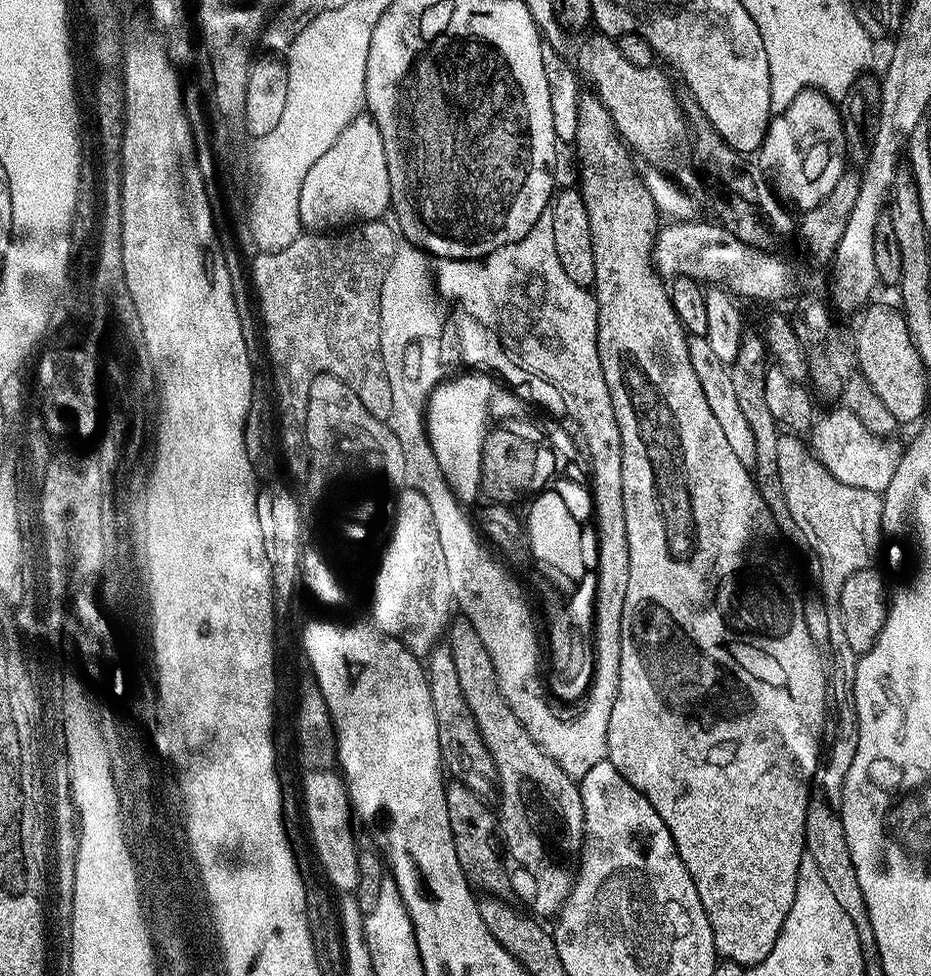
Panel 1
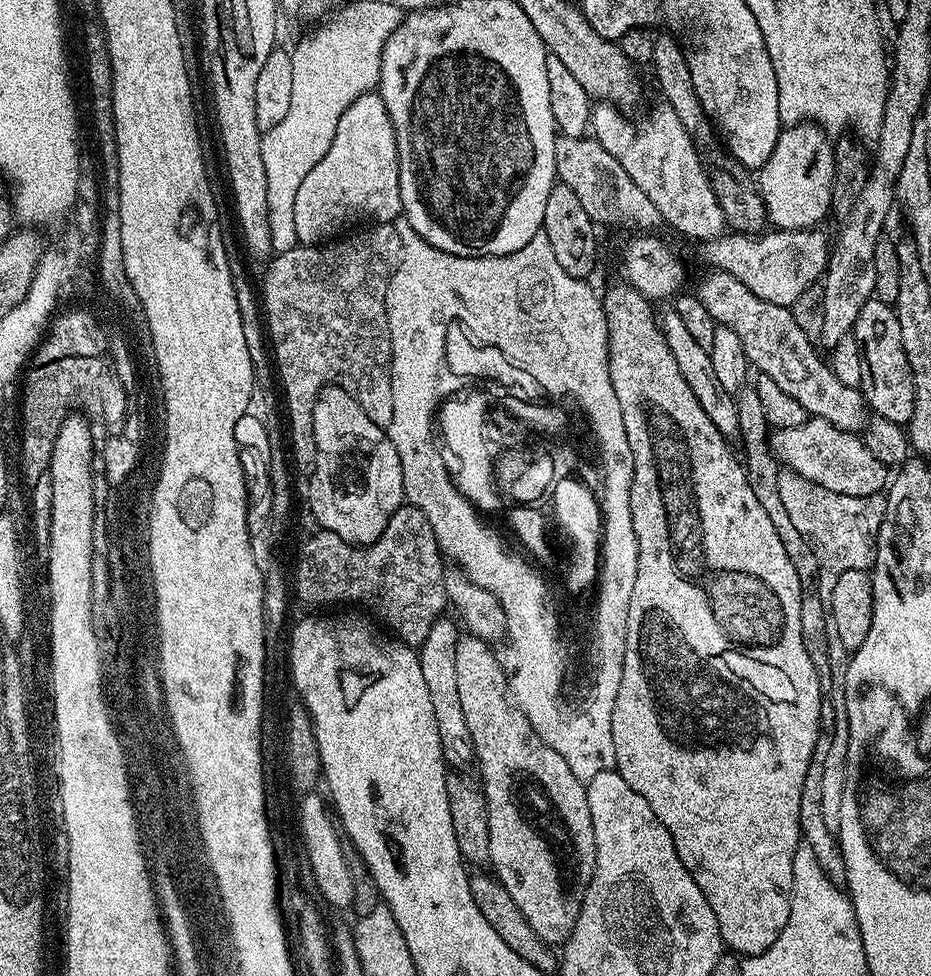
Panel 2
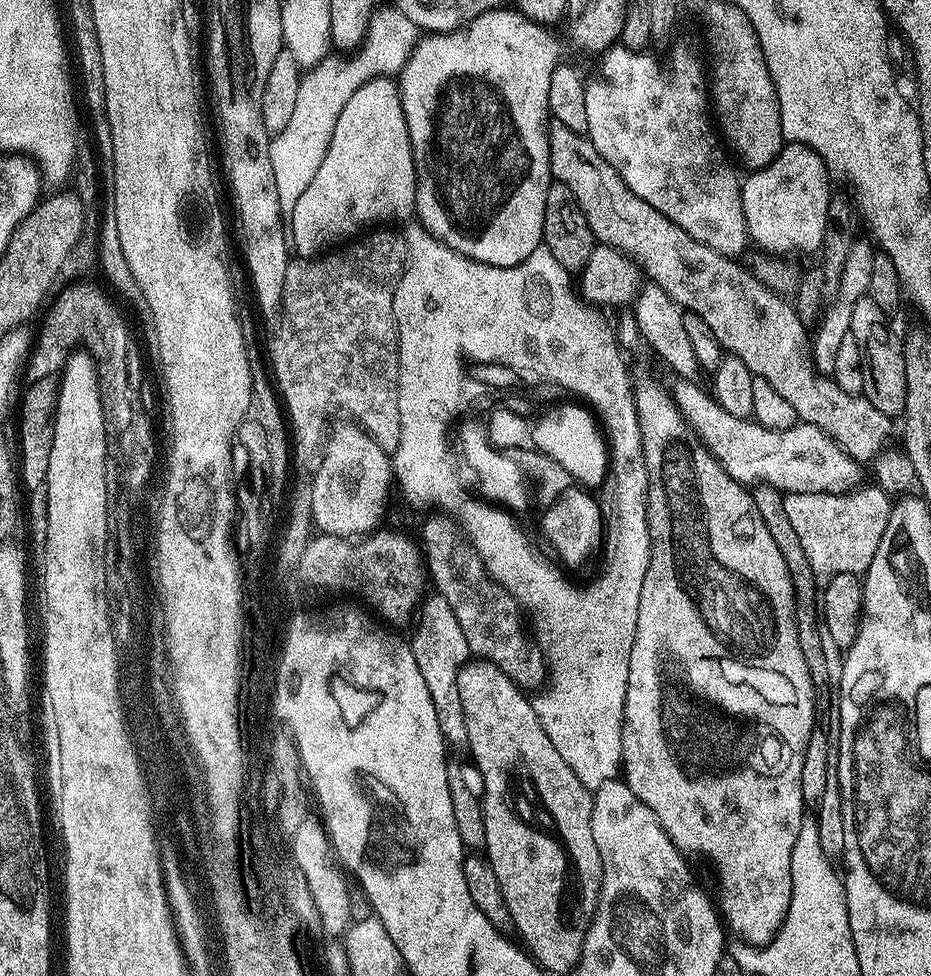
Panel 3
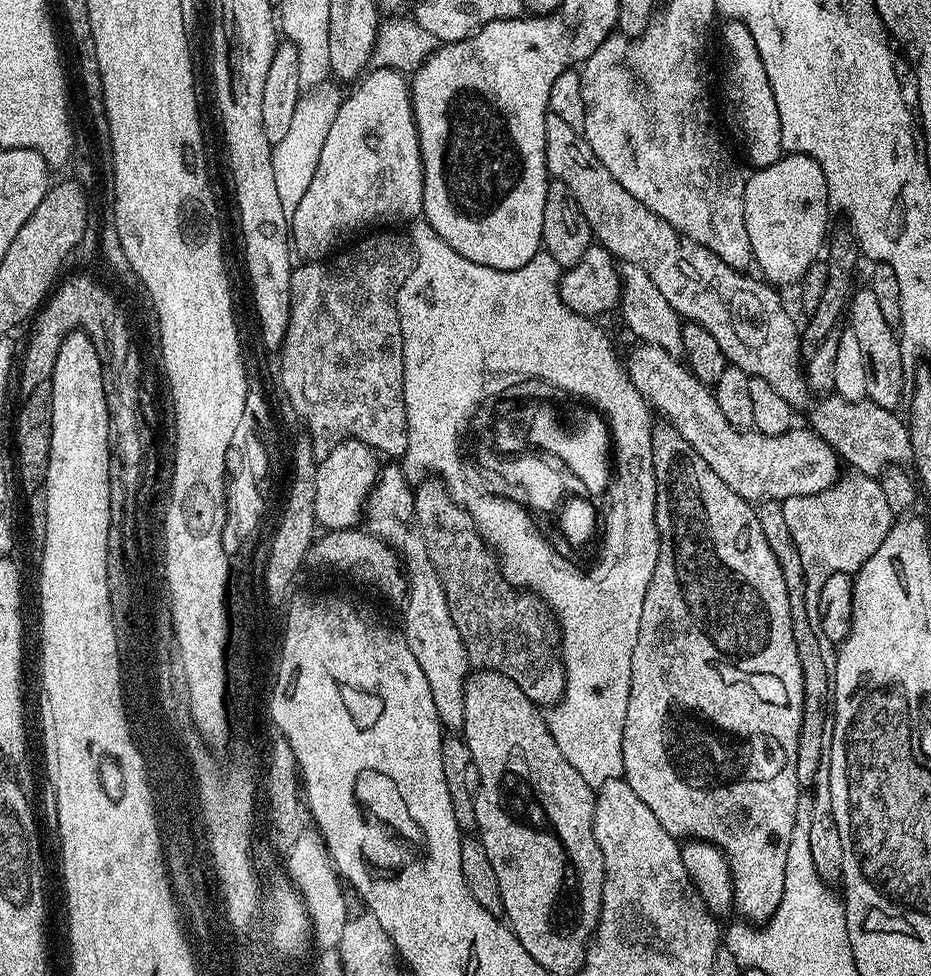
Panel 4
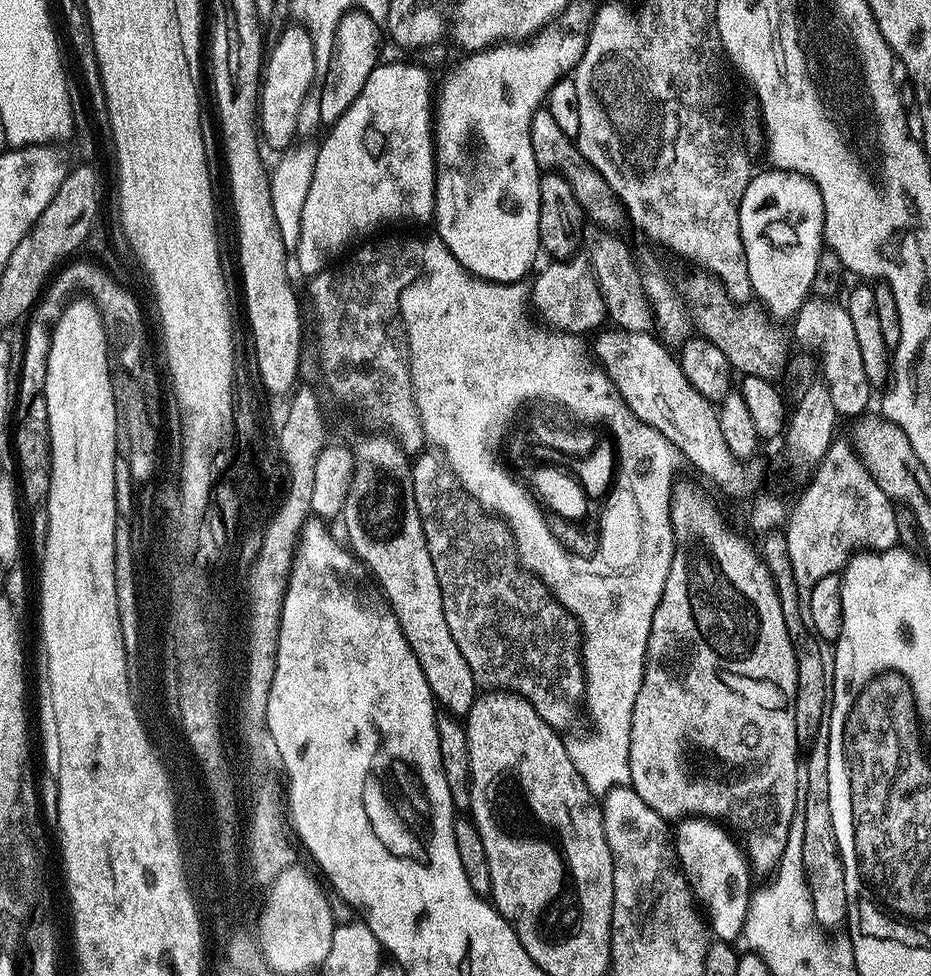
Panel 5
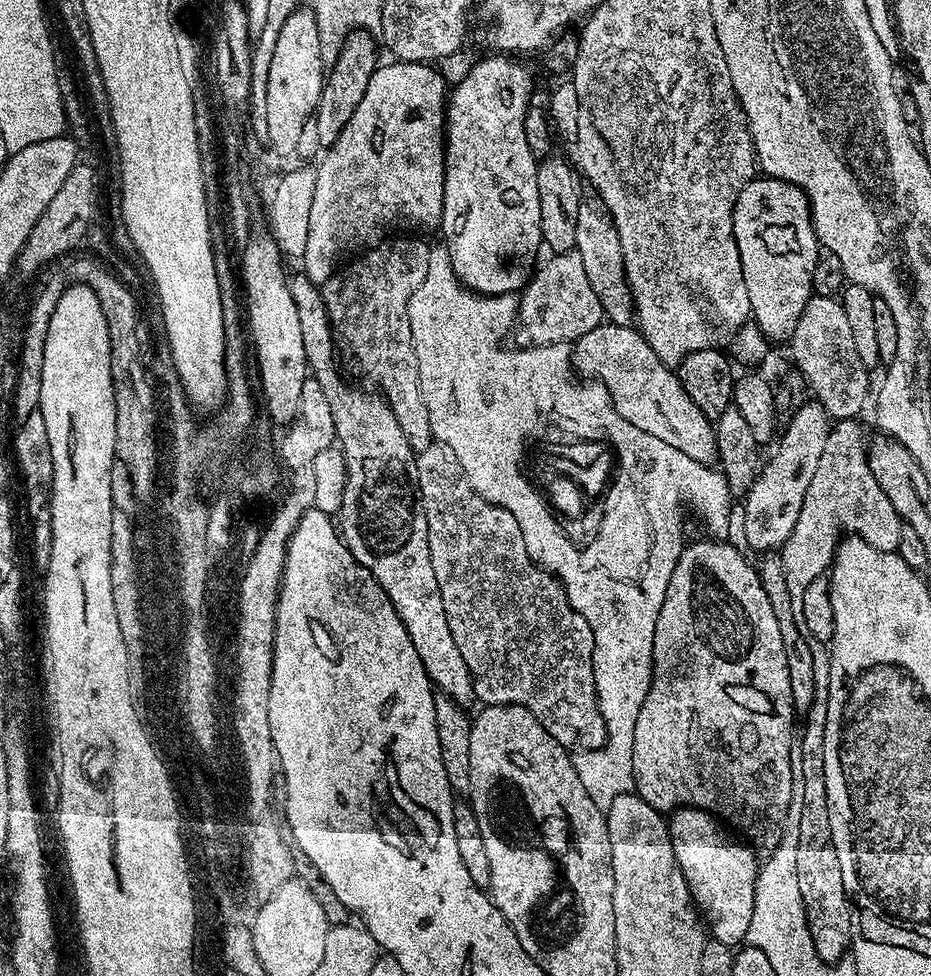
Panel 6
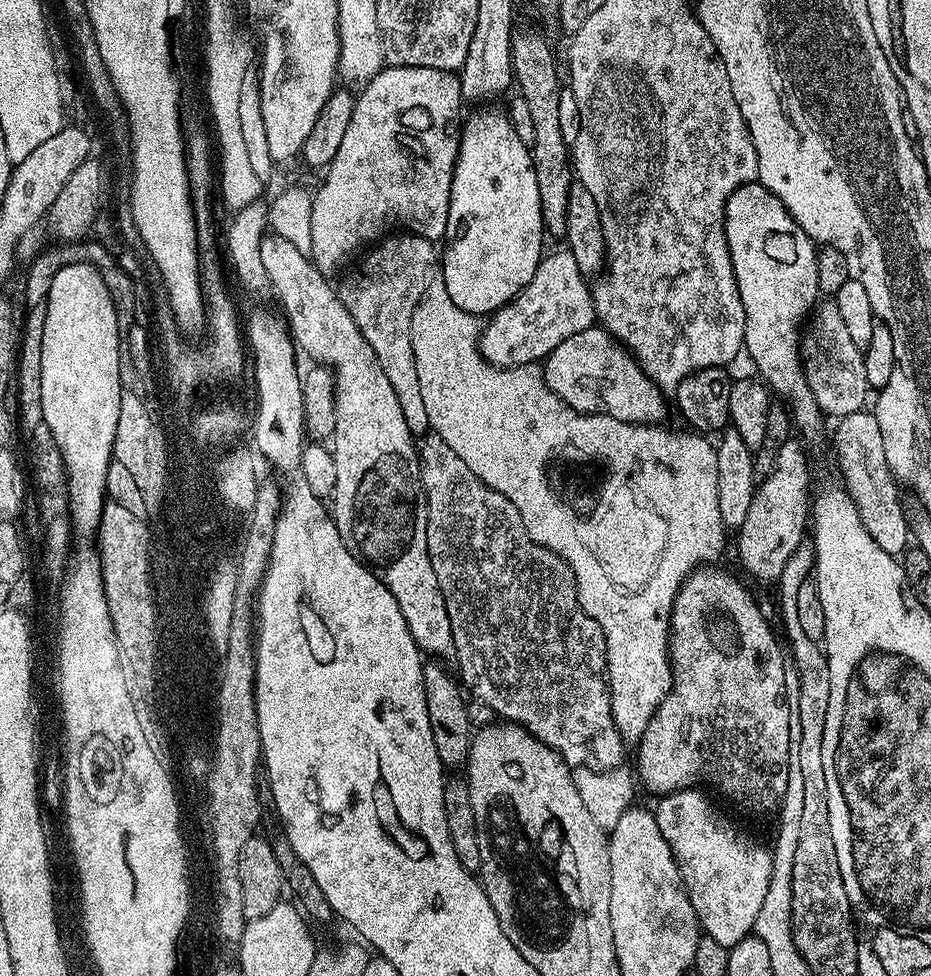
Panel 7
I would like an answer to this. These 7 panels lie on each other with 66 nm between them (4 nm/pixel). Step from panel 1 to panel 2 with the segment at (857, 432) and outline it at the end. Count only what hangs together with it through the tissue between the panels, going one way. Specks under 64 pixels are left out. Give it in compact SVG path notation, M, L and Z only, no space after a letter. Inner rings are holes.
M809 417L802 426L775 429L769 437L769 444L777 461L789 471L835 493L851 497L875 496L887 487L890 478L887 465L870 456L857 433L836 427L826 418Z

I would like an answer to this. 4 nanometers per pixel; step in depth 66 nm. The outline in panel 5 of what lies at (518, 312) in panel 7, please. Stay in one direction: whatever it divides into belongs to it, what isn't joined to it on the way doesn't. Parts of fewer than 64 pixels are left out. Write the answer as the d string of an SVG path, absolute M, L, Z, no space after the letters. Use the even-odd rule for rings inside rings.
M580 252L569 261L553 261L549 265L532 284L532 302L545 319L543 321L559 331L573 335L585 334L594 329L597 331L607 319L607 313L588 254Z

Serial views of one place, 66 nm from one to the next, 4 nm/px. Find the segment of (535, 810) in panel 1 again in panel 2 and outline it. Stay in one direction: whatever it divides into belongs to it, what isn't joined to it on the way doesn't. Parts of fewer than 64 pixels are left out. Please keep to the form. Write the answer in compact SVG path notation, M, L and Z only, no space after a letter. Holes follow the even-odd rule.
M464 634L461 635L458 642L458 650L454 650L454 667L458 678L458 699L466 717L466 730L470 730L474 760L480 763L481 777L479 776L479 779L482 781L482 791L488 803L490 834L488 835L487 863L492 864L493 869L491 868L491 871L496 879L502 882L502 886L506 886L506 890L510 890L510 898L514 898L514 906L518 906L518 910L522 910L522 918L526 918L526 922L530 924L530 930L534 930L534 934L538 934L538 938L542 938L545 944L560 946L574 930L576 918L584 901L584 895L596 869L594 822L590 818L588 790L585 781L579 780L574 774L574 770L570 770L570 766L566 766L566 758L562 758L562 754L558 754L558 750L546 746L546 742L542 742L542 738L538 738L538 734L534 730L534 726L530 726L526 714L522 714L522 710L512 701L512 697L508 695L508 679L504 676L504 665L501 657L497 653L495 656L492 653L492 648L493 645L489 641L471 634Z

